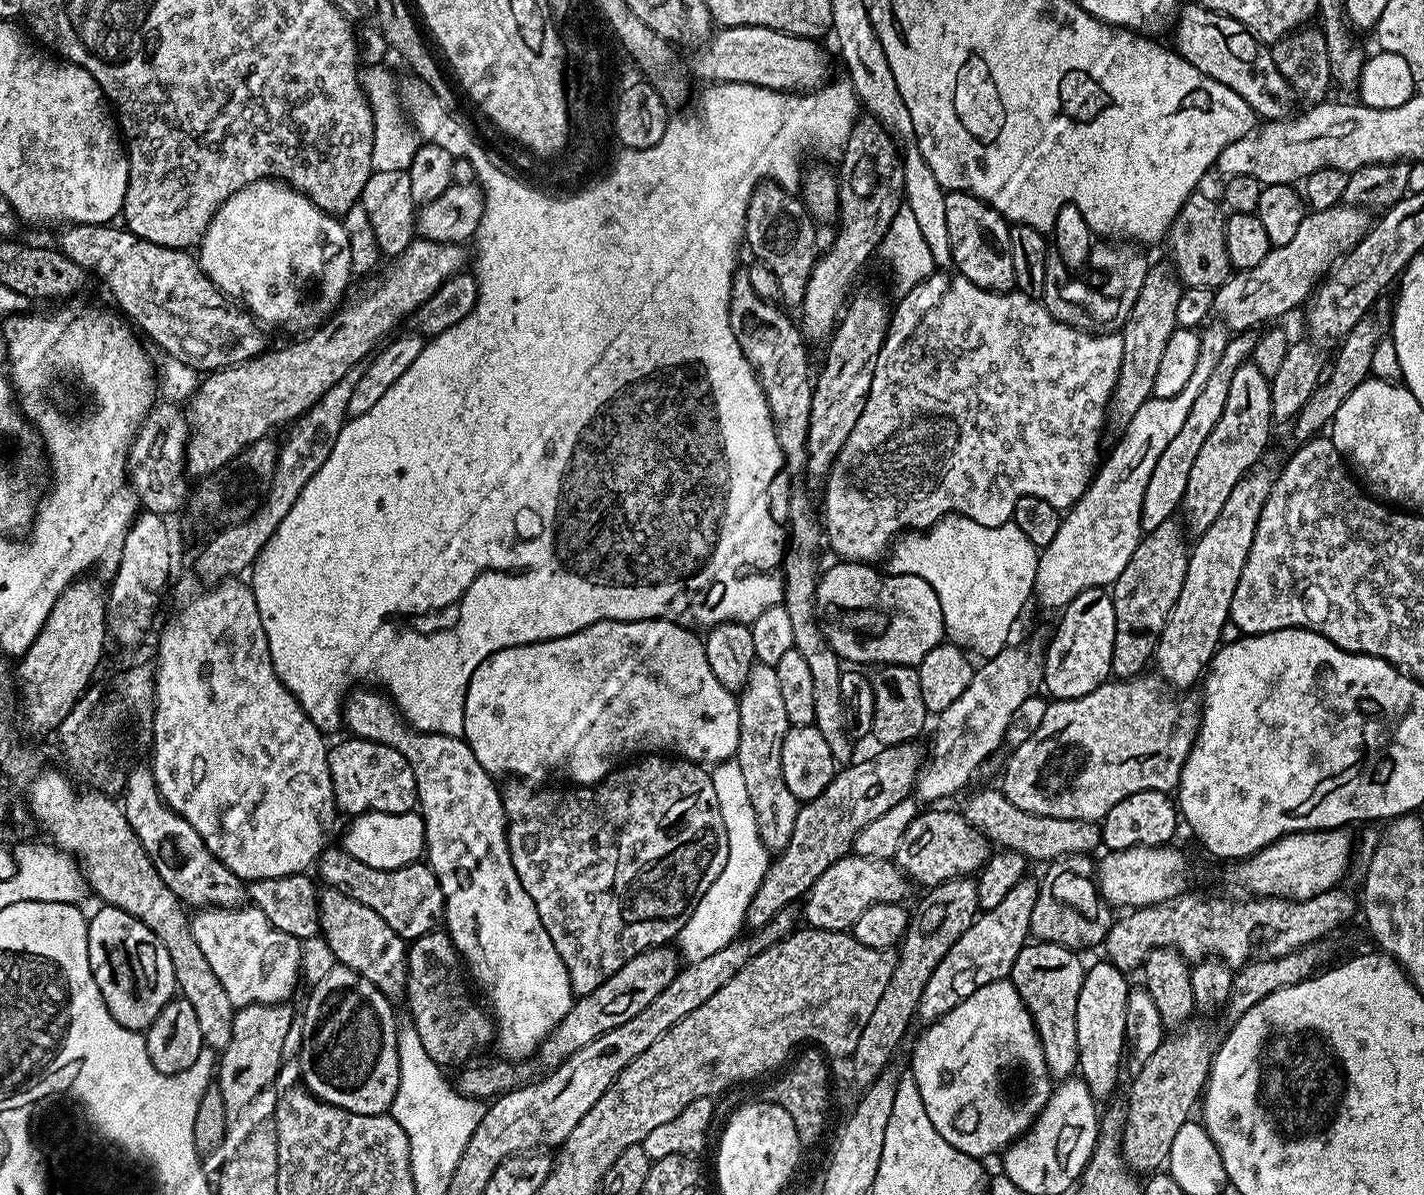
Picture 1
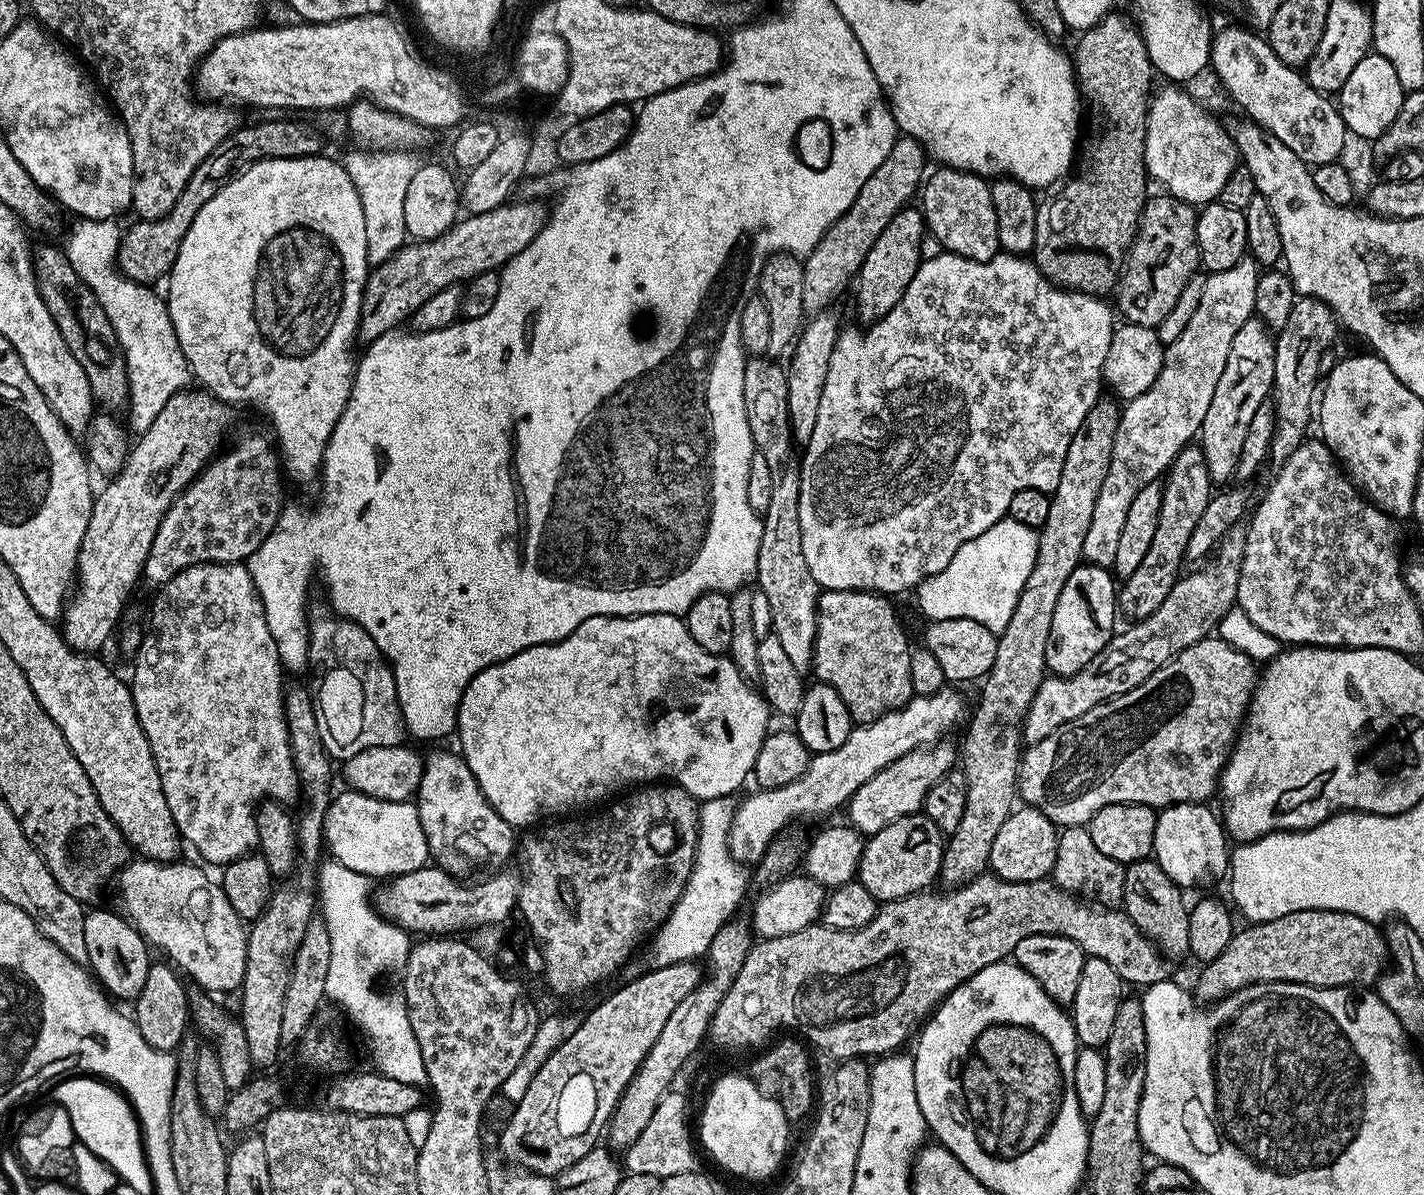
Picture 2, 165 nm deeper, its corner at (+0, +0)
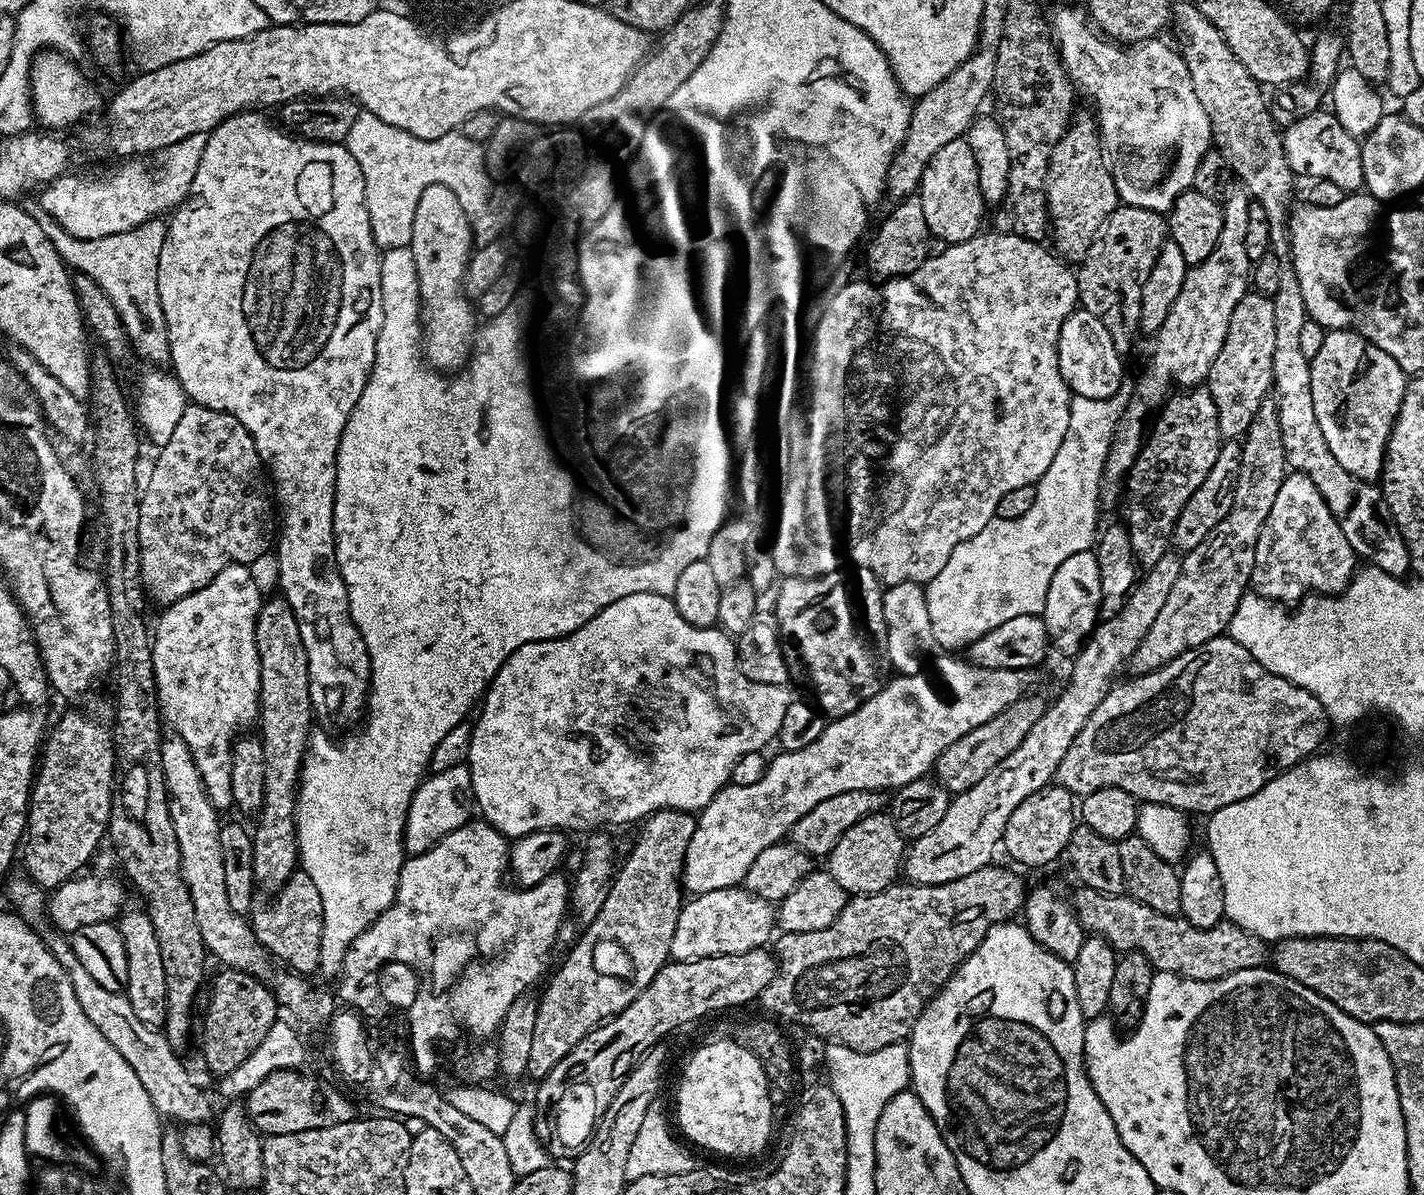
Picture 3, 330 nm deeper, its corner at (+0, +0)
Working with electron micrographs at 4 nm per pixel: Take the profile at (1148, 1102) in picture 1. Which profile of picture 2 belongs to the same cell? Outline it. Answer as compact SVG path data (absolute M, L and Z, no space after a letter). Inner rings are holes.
M1315 908L1314 910L1298 910L1290 914L1282 914L1282 918L1274 918L1273 920L1262 920L1259 922L1249 923L1248 928L1237 931L1230 938L1230 946L1226 946L1226 950L1222 950L1222 954L1218 954L1218 958L1207 961L1203 965L1204 968L1200 972L1200 977L1196 980L1196 988L1194 987L1194 995L1197 1001L1200 1002L1215 1002L1222 1000L1229 996L1231 992L1242 990L1251 984L1272 984L1277 980L1278 982L1286 982L1287 984L1305 984L1306 986L1314 986L1315 988L1352 988L1353 986L1372 986L1379 981L1380 977L1386 971L1386 965L1390 960L1390 953L1388 951L1388 942L1383 931L1380 932L1373 921L1366 918L1358 918L1358 914L1350 914L1349 912L1335 912L1334 910L1322 910Z

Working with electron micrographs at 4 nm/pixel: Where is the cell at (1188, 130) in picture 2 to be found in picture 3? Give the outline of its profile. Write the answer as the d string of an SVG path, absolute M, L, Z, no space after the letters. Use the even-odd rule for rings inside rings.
M1083 7L1058 9L1053 16L1050 16L1050 31L1059 51L1060 61L1064 64L1065 70L1068 71L1069 80L1073 85L1078 86L1079 91L1081 88L1092 99L1093 106L1091 105L1091 107L1094 109L1094 115L1102 137L1102 144L1107 152L1106 159L1109 163L1112 177L1115 180L1117 197L1125 204L1138 206L1142 209L1152 209L1155 212L1162 213L1171 211L1174 201L1195 185L1193 182L1198 174L1204 155L1207 154L1208 147L1214 144L1212 123L1210 118L1206 118L1206 110L1202 110L1202 102L1198 102L1198 94L1194 94L1194 82L1190 82L1190 70L1186 66L1183 55L1177 49L1175 52L1170 45L1163 44L1163 39L1160 38L1143 40L1141 44L1121 46L1119 43L1113 42L1111 39L1105 38L1103 35L1093 31L1090 27L1089 17L1086 15Z

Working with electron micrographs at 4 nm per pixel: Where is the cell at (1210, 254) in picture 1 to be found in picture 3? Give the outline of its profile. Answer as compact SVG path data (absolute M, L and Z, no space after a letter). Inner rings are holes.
M1121 203L1112 211L1096 241L1090 246L1084 260L1079 261L1076 281L1080 295L1079 307L1085 312L1094 314L1116 340L1117 348L1124 350L1140 332L1140 299L1143 296L1143 284L1154 269L1155 260L1159 256L1165 241L1169 239L1168 222L1165 213L1152 209Z

